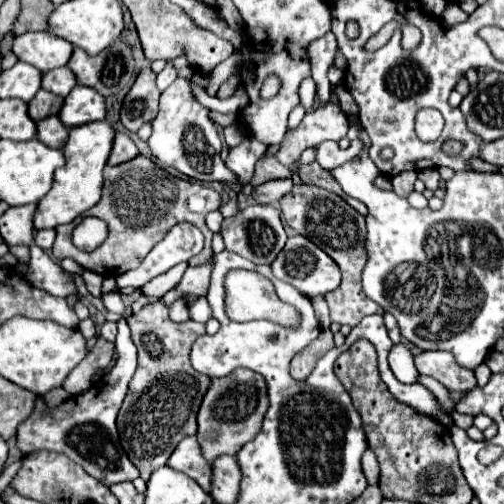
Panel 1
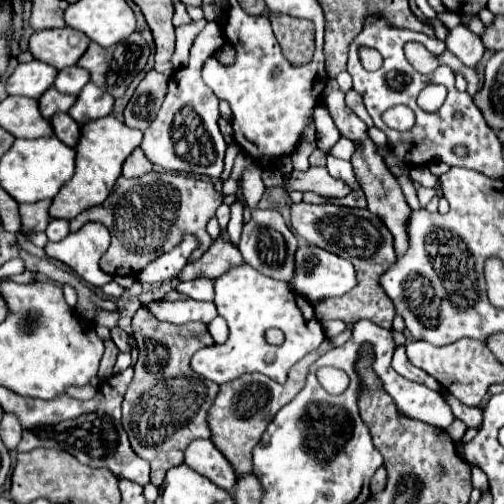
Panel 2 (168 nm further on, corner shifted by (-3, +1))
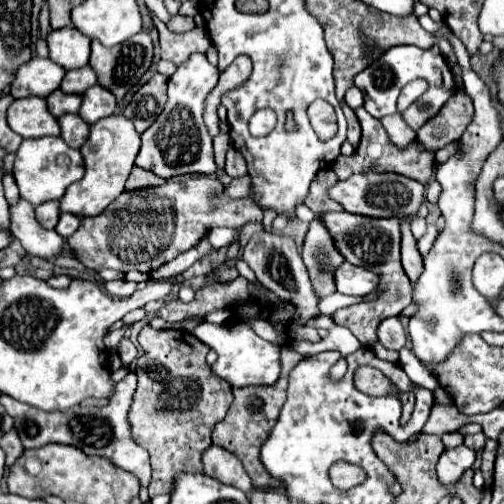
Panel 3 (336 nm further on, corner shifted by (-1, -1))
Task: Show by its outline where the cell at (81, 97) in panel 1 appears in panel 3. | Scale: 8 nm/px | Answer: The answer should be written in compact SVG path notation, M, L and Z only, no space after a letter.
M95 84L91 86L85 94L83 94L83 104L79 110L79 116L87 122L87 124L95 124L101 118L107 118L115 112L115 96L105 90L103 86Z

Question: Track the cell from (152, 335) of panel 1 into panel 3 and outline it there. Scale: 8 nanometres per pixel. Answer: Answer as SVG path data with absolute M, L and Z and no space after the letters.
M145 326L139 334L139 344L143 348L143 356L135 362L135 374L139 378L137 390L133 396L133 404L129 408L129 424L133 440L143 446L151 456L151 484L149 484L149 496L157 494L169 494L173 488L173 476L175 472L203 472L201 468L201 452L211 444L211 430L213 426L225 418L227 408L233 400L231 386L213 376L207 368L205 356L209 352L207 344L201 344L199 338L189 336L181 330L155 330L151 326Z

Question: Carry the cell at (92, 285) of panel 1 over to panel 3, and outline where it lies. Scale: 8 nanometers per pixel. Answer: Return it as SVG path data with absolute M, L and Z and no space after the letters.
M21 200L17 206L11 206L11 234L21 242L21 246L37 258L57 258L67 254L63 238L55 230L45 230L37 224L33 206Z

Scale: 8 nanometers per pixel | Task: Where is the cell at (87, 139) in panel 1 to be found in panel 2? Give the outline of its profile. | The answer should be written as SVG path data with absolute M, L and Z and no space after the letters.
M105 116L101 120L87 122L81 126L81 140L75 146L77 152L77 170L73 178L61 188L61 194L53 198L51 204L51 218L75 218L83 210L89 210L93 206L99 206L105 202L121 176L121 166L127 160L127 156L141 144L143 132L127 128L123 122L119 122L115 116Z

